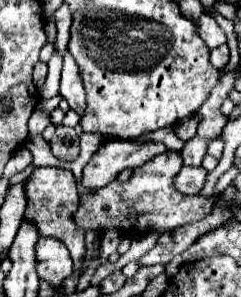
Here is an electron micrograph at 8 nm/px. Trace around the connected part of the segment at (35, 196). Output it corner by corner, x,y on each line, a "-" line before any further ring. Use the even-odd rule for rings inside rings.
36,167
34,173
28,177
28,209
24,217
36,223
42,237
54,237
68,247
70,257
74,261
74,273
72,273
74,279
80,279
82,265
86,261
84,231
78,227
74,219
78,207
80,207
80,197
72,171
62,167

